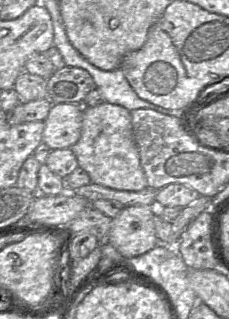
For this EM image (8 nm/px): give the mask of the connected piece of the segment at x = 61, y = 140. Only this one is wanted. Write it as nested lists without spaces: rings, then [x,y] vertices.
[[[52,104],[44,120],[42,142],[54,149],[70,148],[81,136],[82,104]]]

